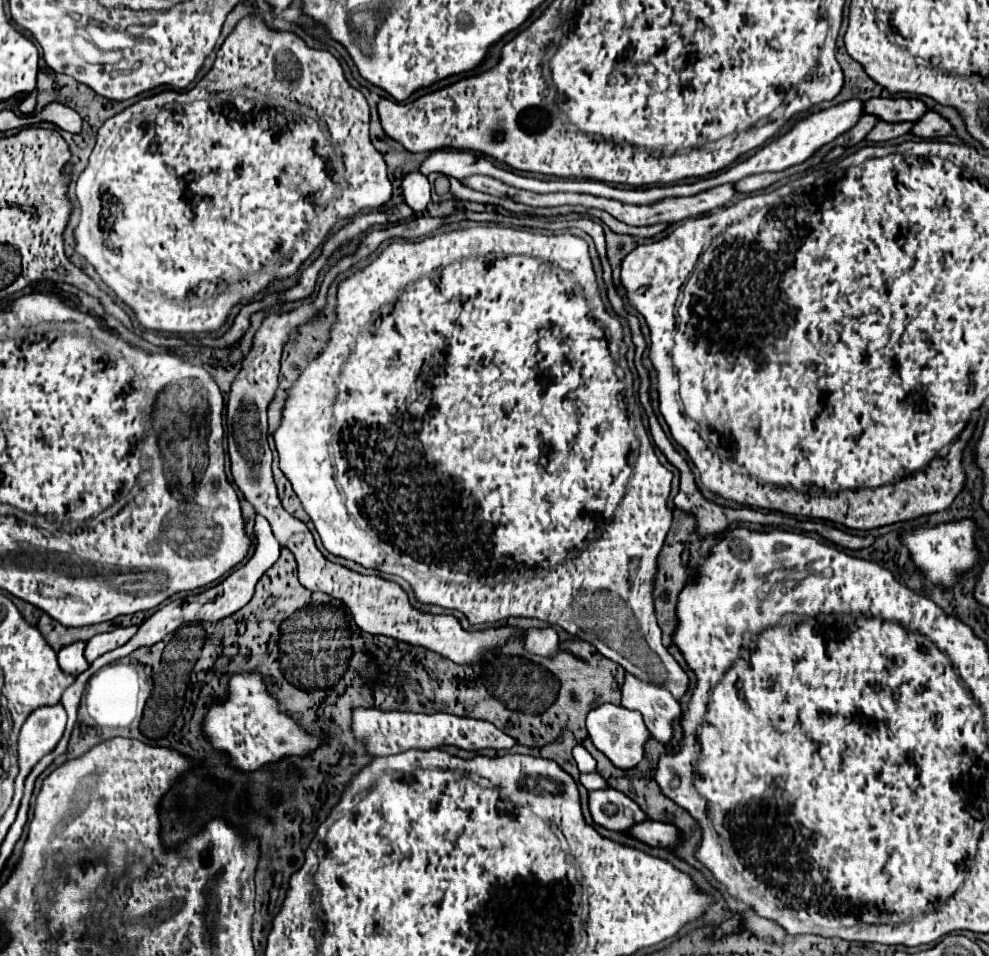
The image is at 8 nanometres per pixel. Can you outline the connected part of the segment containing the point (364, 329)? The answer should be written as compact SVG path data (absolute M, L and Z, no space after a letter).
M482 222L463 230L429 236L423 242L395 242L367 268L339 284L337 322L331 332L331 342L289 390L281 426L275 432L279 466L293 484L293 490L305 512L311 516L323 546L331 554L349 558L365 568L397 574L413 586L417 600L423 604L457 608L471 624L493 624L503 622L509 616L529 616L541 618L551 626L561 626L577 636L583 634L583 630L575 630L575 626L599 622L599 614L615 614L615 602L623 598L623 602L631 606L639 642L635 642L635 646L623 646L623 650L615 650L615 646L599 646L599 652L621 664L635 678L663 686L675 700L681 700L689 692L691 680L687 670L677 664L661 642L661 628L655 620L651 596L657 568L655 558L671 526L667 496L673 474L659 462L649 434L641 424L641 408L633 396L625 350L621 324L607 314L601 302L587 242L571 232L553 234Z

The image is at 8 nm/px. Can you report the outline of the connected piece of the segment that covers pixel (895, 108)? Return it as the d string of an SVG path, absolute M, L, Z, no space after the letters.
M871 98L865 102L865 112L885 122L917 122L927 106L917 98Z

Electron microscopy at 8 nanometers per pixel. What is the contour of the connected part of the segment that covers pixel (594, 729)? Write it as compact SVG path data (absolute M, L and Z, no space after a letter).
M603 704L599 708L593 708L587 714L587 732L593 744L621 770L635 768L643 760L645 744L651 738L651 732L647 730L643 716L639 712L631 712L625 706L617 706L617 704Z

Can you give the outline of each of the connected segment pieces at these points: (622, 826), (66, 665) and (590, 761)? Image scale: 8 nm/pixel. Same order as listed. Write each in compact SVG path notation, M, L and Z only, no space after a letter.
M613 788L591 792L589 810L593 822L609 830L629 830L629 826L647 820L647 814L643 814L635 800Z
M73 642L73 644L65 646L65 648L61 648L59 666L71 676L77 676L79 672L85 672L89 668L89 664L85 662L83 650L85 650L83 642Z
M578 744L572 751L573 758L577 762L577 766L580 772L595 772L596 761L592 755L581 745Z

